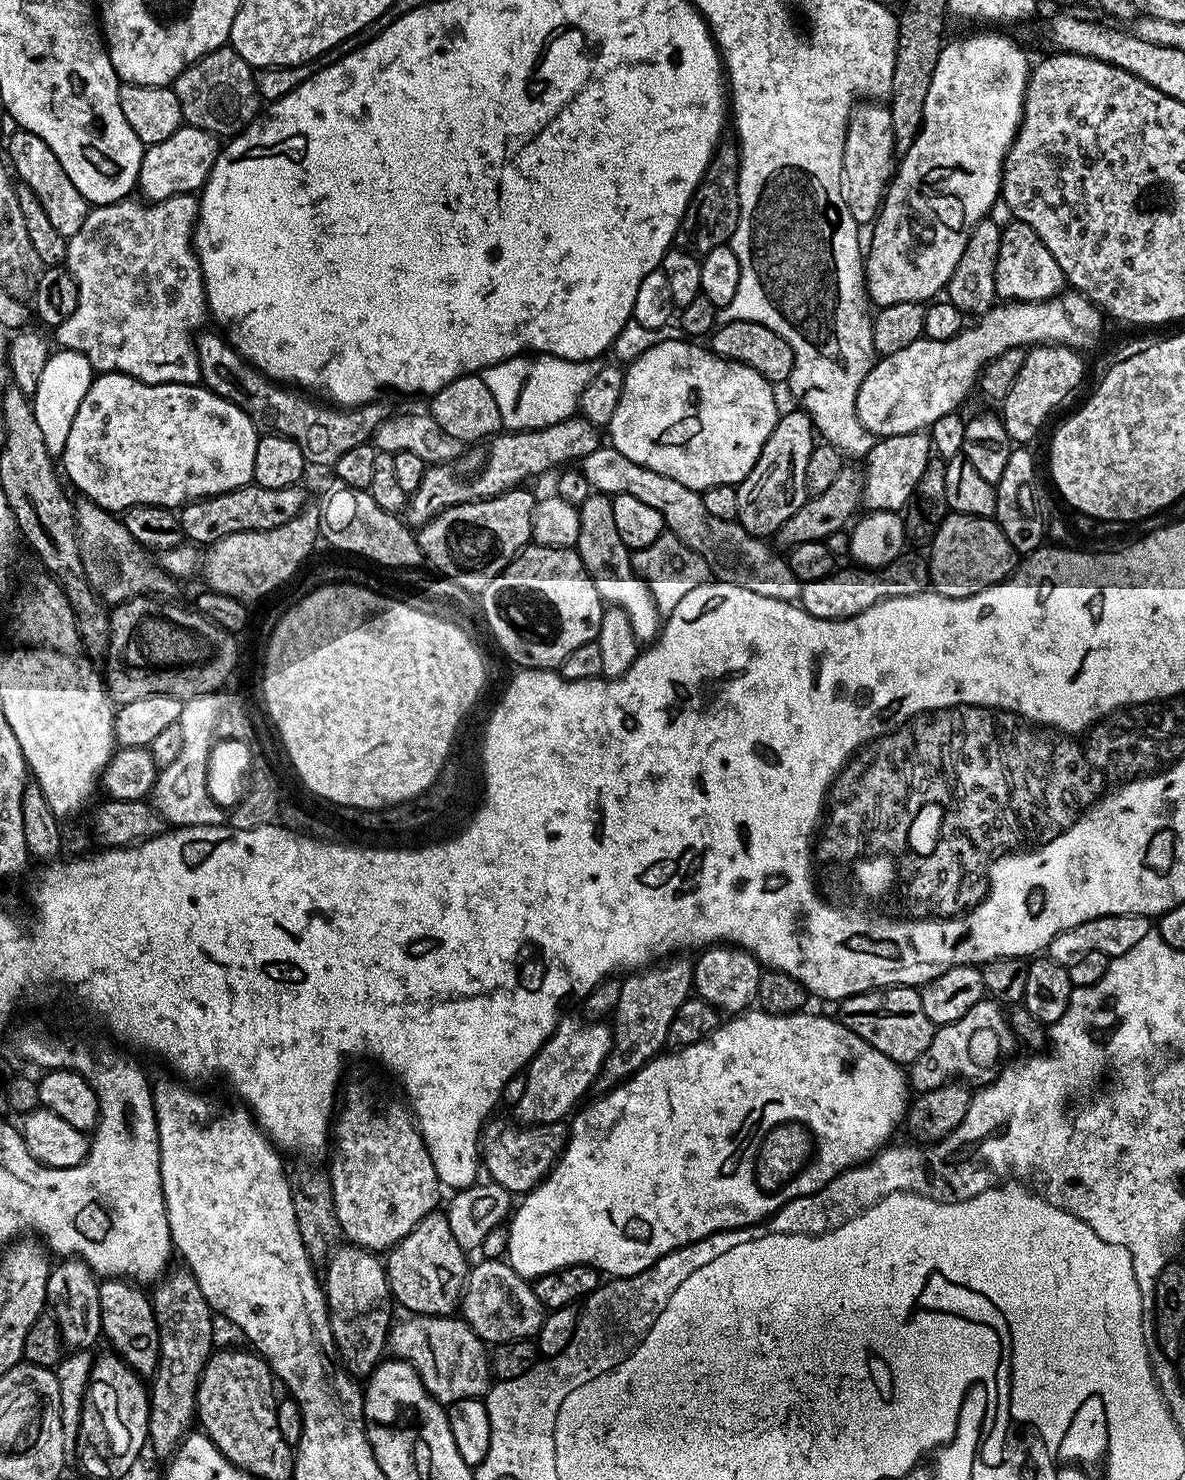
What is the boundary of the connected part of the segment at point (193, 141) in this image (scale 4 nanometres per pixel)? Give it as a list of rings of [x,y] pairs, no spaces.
[[[181,126],[174,134],[170,134],[170,138],[145,147],[138,192],[141,192],[144,195],[141,197],[148,202],[199,193],[205,187],[208,175],[212,173],[217,155],[218,140],[211,132],[201,128]]]

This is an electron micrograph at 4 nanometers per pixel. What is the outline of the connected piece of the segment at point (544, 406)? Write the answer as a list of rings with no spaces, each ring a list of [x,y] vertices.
[[[521,354],[483,369],[482,377],[503,427],[509,432],[534,432],[569,419],[577,411],[582,384],[576,381],[576,368],[560,356]]]

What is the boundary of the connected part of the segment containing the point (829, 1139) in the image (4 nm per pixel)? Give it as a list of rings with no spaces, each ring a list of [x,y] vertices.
[[[749,1010],[743,1014],[733,1015],[728,1020],[713,1028],[712,1033],[705,1038],[694,1042],[690,1046],[679,1050],[672,1050],[669,1056],[665,1054],[657,1055],[648,1061],[647,1064],[641,1066],[636,1071],[634,1078],[627,1081],[626,1086],[616,1086],[612,1092],[612,1096],[608,1096],[604,1100],[604,1104],[600,1104],[596,1108],[596,1112],[584,1112],[580,1116],[580,1120],[576,1120],[570,1124],[570,1143],[565,1147],[563,1157],[556,1161],[556,1167],[548,1173],[546,1182],[541,1184],[538,1190],[533,1190],[523,1197],[524,1208],[517,1207],[514,1212],[514,1220],[516,1216],[516,1236],[514,1232],[514,1252],[516,1248],[516,1261],[514,1267],[517,1272],[528,1278],[535,1278],[546,1272],[554,1272],[557,1268],[563,1268],[570,1264],[587,1264],[594,1266],[596,1271],[601,1274],[635,1274],[645,1272],[647,1268],[651,1268],[656,1264],[661,1256],[669,1256],[670,1253],[676,1251],[677,1248],[685,1248],[687,1244],[694,1240],[704,1240],[708,1236],[714,1235],[715,1232],[733,1232],[735,1228],[746,1228],[753,1224],[761,1223],[765,1218],[772,1218],[777,1215],[780,1207],[789,1202],[799,1201],[803,1192],[807,1194],[816,1194],[820,1191],[821,1184],[829,1184],[832,1179],[848,1169],[857,1167],[875,1157],[877,1153],[885,1147],[884,1143],[892,1136],[892,1131],[896,1127],[901,1127],[902,1121],[905,1119],[906,1113],[910,1107],[910,1080],[906,1075],[905,1069],[899,1064],[895,1064],[886,1054],[882,1054],[874,1046],[867,1044],[861,1036],[856,1036],[849,1028],[840,1025],[839,1020],[830,1017],[824,1017],[821,1014],[815,1016],[804,1016],[805,1014],[793,1014],[791,1016],[775,1016],[773,1012],[763,1010]]]

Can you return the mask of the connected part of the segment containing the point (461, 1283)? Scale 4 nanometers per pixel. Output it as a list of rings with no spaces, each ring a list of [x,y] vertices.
[[[433,1210],[422,1217],[418,1226],[414,1226],[414,1230],[410,1230],[406,1238],[402,1238],[393,1246],[396,1256],[392,1256],[391,1285],[395,1303],[400,1303],[412,1312],[421,1312],[424,1316],[430,1316],[429,1318],[452,1316],[455,1308],[457,1311],[470,1271],[470,1263],[468,1264],[467,1258],[464,1257],[467,1256],[465,1249],[460,1248],[458,1242],[454,1242],[454,1234],[450,1234],[447,1215],[440,1213],[439,1216],[438,1213],[439,1211]]]

